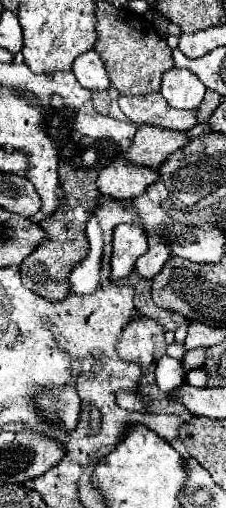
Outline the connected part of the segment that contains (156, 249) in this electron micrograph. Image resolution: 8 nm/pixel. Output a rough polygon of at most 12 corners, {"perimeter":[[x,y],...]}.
{"perimeter":[[149,235],[147,253],[135,261],[143,279],[153,279],[171,257],[161,237]]}

